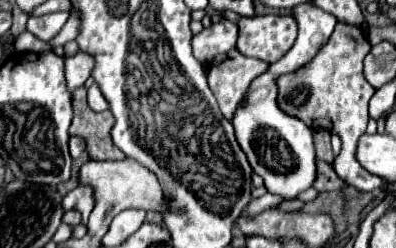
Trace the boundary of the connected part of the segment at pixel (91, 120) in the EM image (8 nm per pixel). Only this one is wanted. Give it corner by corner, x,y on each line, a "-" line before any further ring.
85,87
75,89
75,93
73,93
73,121
71,121
69,133
85,139
85,145
87,145
85,151
91,159
125,159
125,153
121,149
117,149
111,141
111,135
109,135
111,127
113,127
111,111
101,111
101,113
91,111
87,105
87,89

